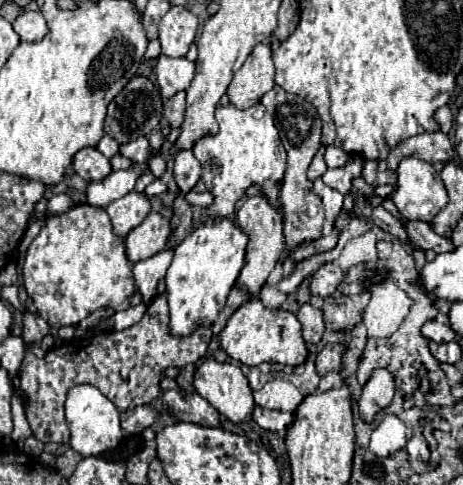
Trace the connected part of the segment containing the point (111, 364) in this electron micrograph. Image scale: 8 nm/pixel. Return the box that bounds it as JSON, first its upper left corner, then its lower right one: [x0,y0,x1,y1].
[21,295,213,443]

